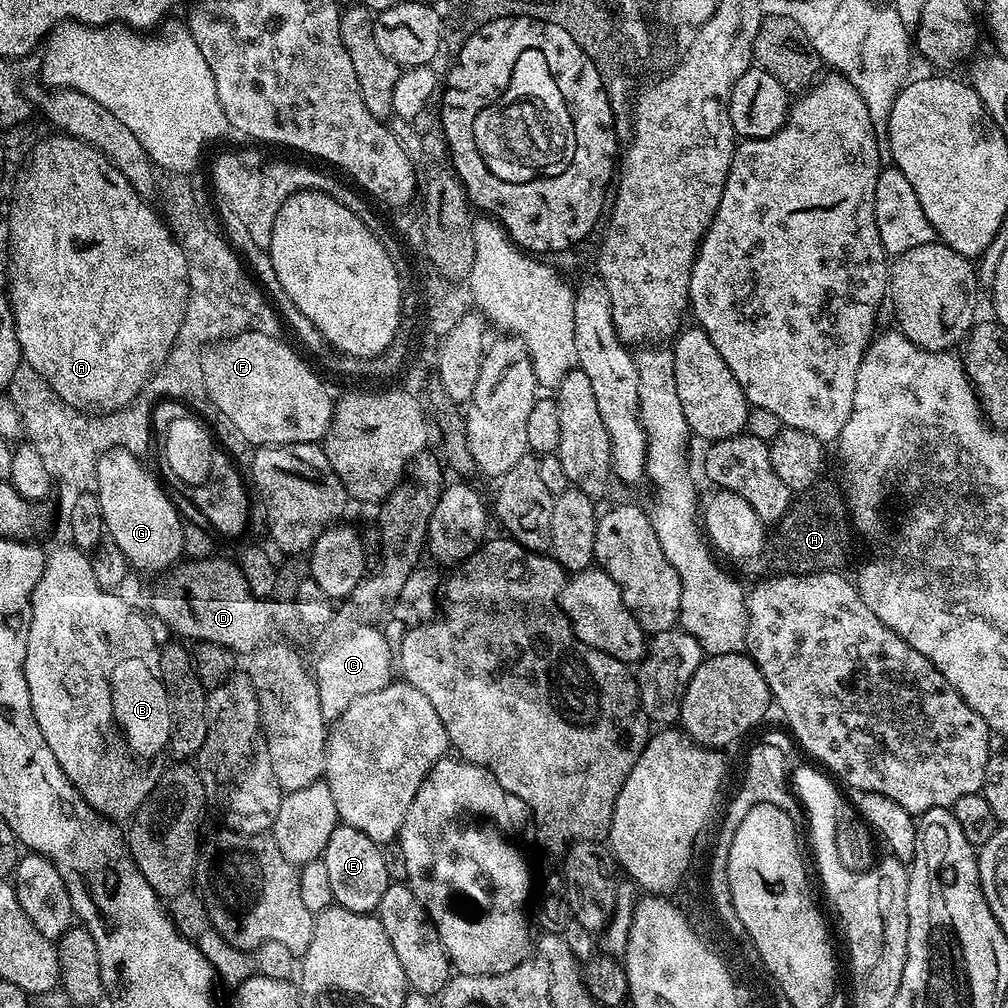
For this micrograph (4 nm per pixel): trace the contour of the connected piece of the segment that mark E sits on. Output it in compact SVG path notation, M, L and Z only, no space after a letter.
M341 822L336 825L334 834L330 834L330 842L326 842L322 858L326 862L330 887L334 889L335 903L346 910L375 913L378 902L390 883L383 847L366 838L362 830L354 830L354 826Z

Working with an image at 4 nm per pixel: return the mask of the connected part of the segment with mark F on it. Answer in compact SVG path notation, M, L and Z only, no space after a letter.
M244 332L237 336L230 337L220 341L220 345L216 347L216 352L211 358L209 369L209 392L213 399L215 411L221 417L227 418L242 433L242 437L247 443L253 446L267 446L269 444L315 444L323 441L324 435L328 433L328 428L332 425L332 410L334 407L334 396L328 393L328 388L324 385L324 380L291 348L288 344L280 341L279 335L271 336L265 332Z

